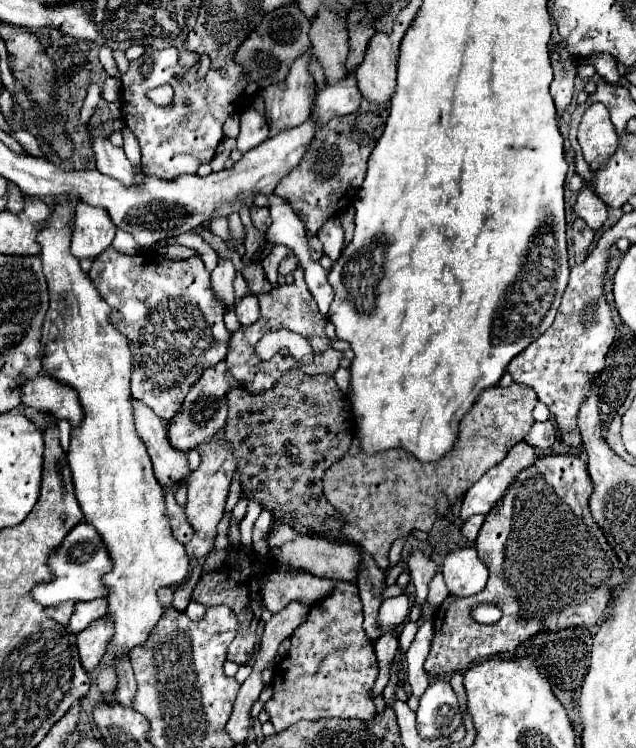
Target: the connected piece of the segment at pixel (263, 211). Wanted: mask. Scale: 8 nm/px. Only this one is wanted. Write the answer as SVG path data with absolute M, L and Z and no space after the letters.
M252 208L250 210L250 214L252 214L252 222L254 222L254 226L258 228L258 230L262 230L262 232L266 232L268 230L268 226L270 226L270 222L272 222L272 218L270 218L270 210L268 208Z

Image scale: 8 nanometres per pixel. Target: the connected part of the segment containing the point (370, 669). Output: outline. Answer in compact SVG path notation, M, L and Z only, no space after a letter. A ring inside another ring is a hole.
M336 582L334 592L312 606L308 620L294 630L290 642L288 656L274 670L274 696L264 704L276 732L286 730L298 720L372 720L376 716L370 690L378 676L378 660L374 646L370 646L362 630L362 602L354 584ZM354 670L358 670L358 682L354 682Z

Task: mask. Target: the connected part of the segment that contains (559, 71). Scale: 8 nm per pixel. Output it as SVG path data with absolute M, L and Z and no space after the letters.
M564 48L554 50L554 54L550 54L550 62L554 68L554 82L550 84L550 94L554 98L558 114L562 114L572 100L576 62Z

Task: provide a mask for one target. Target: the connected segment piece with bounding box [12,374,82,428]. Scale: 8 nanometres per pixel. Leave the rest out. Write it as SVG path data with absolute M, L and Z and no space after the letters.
M38 374L36 378L26 378L24 382L18 380L12 386L20 390L22 404L38 412L48 412L56 420L66 418L72 422L72 428L80 424L82 406L74 388L62 386L60 382L52 380L46 374Z

